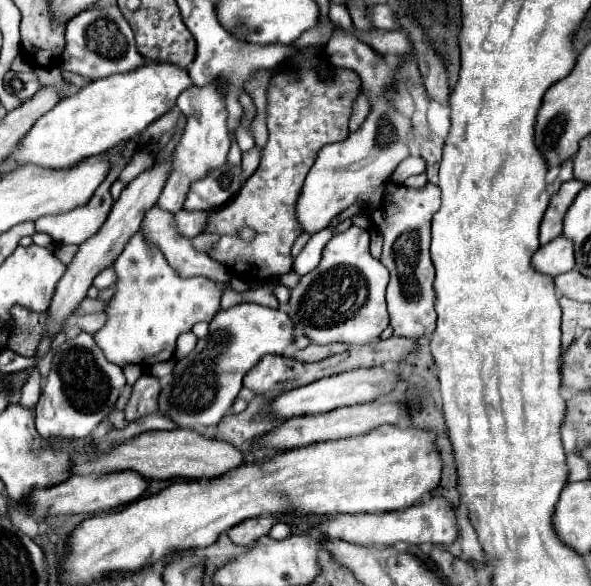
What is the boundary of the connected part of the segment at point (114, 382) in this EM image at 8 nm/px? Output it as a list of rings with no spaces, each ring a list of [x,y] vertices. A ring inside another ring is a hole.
[[[79,333],[75,339],[67,339],[53,355],[51,371],[43,385],[41,399],[35,407],[35,423],[39,435],[87,439],[91,431],[109,415],[123,387],[125,375],[121,367],[105,359],[93,341],[93,335]]]

